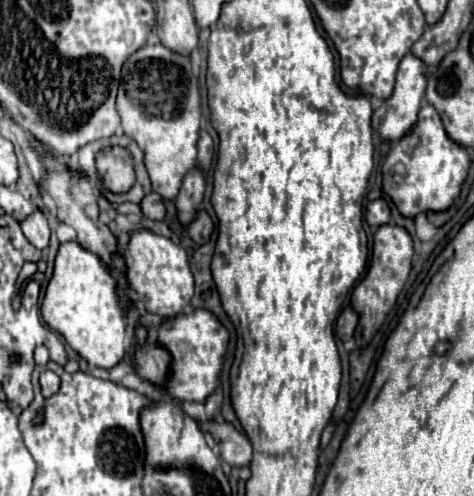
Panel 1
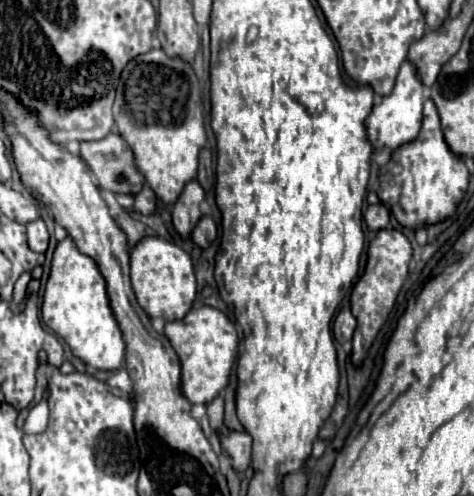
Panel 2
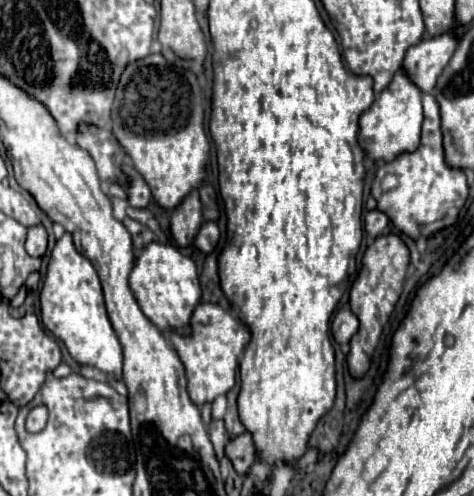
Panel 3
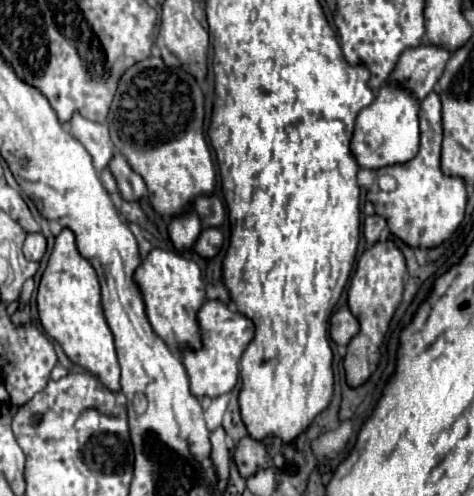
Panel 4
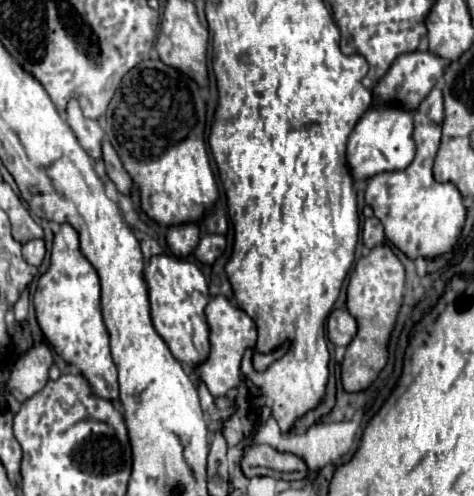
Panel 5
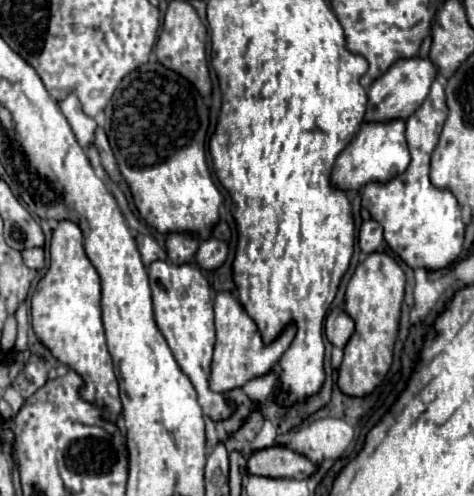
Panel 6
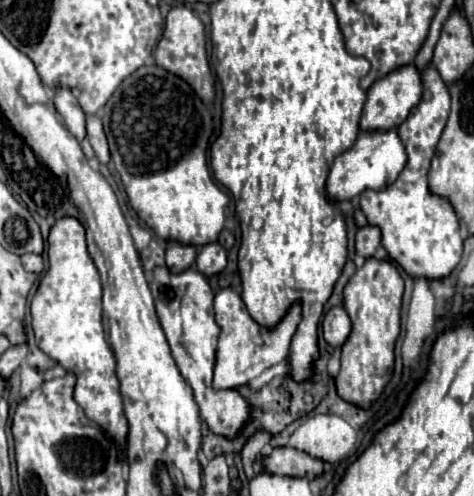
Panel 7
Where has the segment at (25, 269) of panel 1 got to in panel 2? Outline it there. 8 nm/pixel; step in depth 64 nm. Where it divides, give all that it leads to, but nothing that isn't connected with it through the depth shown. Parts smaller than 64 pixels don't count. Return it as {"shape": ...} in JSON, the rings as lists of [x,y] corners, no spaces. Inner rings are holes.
{"shape":[[[24,272],[16,281],[14,285],[14,291],[13,291],[13,301],[15,303],[21,303],[26,298],[28,283],[31,280],[31,273],[30,272]]]}

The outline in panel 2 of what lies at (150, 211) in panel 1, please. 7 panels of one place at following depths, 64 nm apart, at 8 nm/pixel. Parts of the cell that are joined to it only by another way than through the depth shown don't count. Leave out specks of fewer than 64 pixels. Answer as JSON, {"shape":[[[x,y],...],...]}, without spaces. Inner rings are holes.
{"shape":[[[144,186],[142,192],[134,196],[134,210],[140,214],[156,212],[156,194],[150,190],[150,186]]]}

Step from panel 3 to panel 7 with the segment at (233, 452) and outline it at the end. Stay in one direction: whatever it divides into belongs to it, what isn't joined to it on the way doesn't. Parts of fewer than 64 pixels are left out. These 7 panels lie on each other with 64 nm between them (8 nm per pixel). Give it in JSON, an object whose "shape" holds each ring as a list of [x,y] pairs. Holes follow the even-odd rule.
{"shape":[[[288,446],[274,448],[270,456],[260,456],[260,464],[264,472],[278,476],[298,476],[312,480],[314,476],[322,474],[322,460]]]}

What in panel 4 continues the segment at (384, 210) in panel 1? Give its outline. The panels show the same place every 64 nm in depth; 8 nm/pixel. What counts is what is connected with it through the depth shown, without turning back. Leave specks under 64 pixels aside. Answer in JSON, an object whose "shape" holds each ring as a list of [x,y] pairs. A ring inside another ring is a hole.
{"shape":[[[378,214],[366,216],[366,220],[364,220],[364,238],[366,238],[368,244],[378,242],[384,230],[386,230],[386,220],[382,216],[378,216]]]}

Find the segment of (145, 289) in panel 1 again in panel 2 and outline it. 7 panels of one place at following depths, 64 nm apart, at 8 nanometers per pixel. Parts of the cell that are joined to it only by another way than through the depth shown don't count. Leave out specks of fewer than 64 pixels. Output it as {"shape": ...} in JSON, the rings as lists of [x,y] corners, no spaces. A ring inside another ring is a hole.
{"shape":[[[144,236],[130,252],[130,278],[138,304],[148,316],[164,318],[168,322],[182,320],[192,308],[196,296],[196,278],[190,256],[174,242],[160,236]]]}

